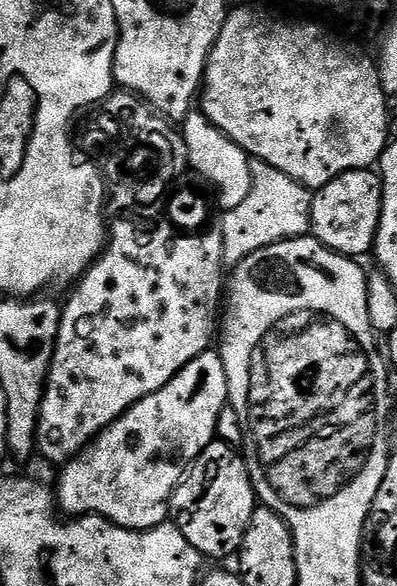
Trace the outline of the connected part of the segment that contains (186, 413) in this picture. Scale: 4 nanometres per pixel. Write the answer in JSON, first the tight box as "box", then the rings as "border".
{"box":[54,349,228,531],"border":[[[209,349],[190,361],[170,382],[150,397],[142,397],[118,421],[97,435],[76,458],[59,468],[60,484],[54,490],[58,506],[65,516],[101,515],[119,527],[131,531],[148,531],[165,522],[176,487],[188,474],[196,458],[217,438],[216,426],[222,409],[228,403],[226,369],[219,350]]]}

